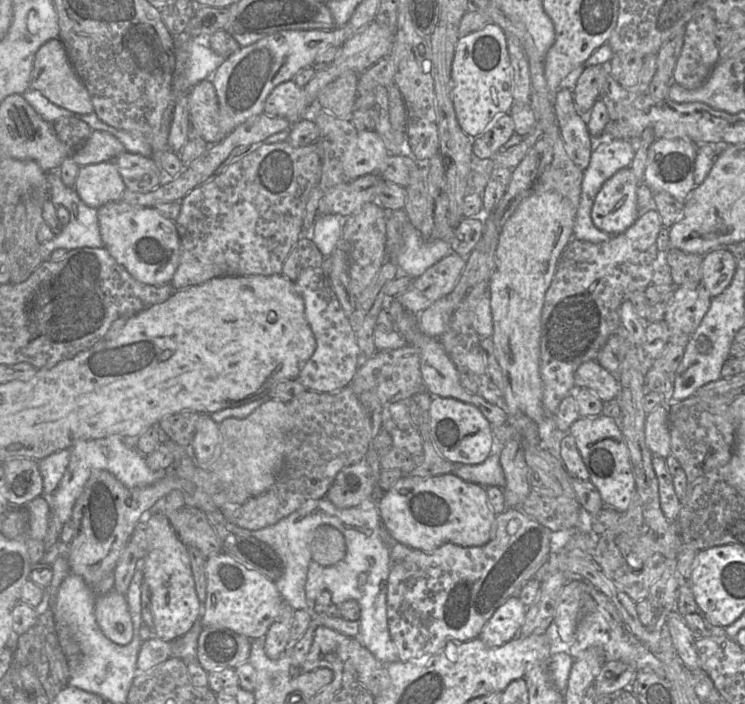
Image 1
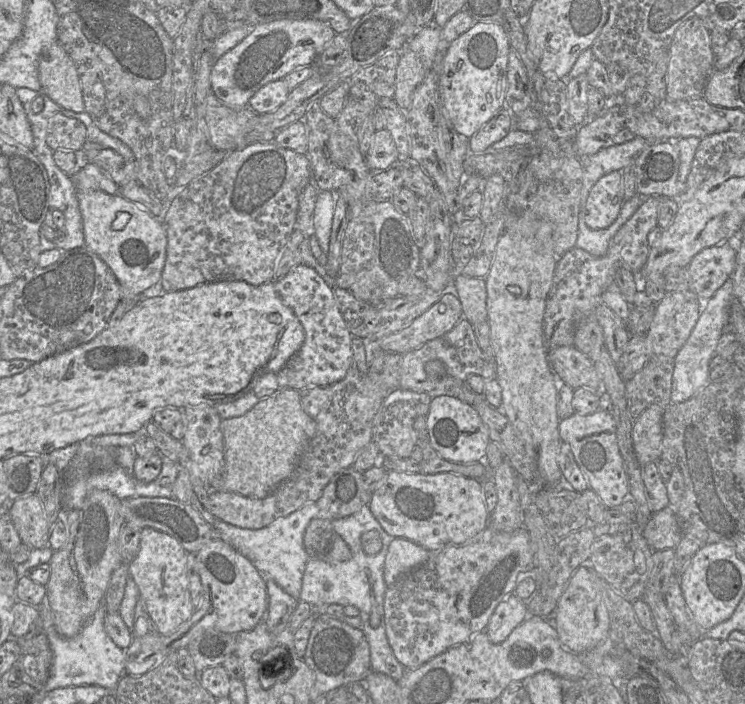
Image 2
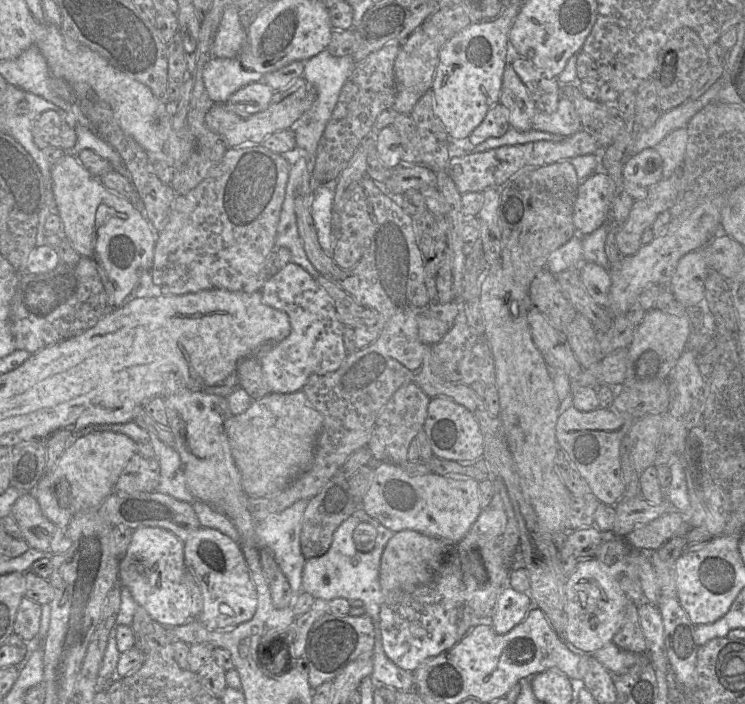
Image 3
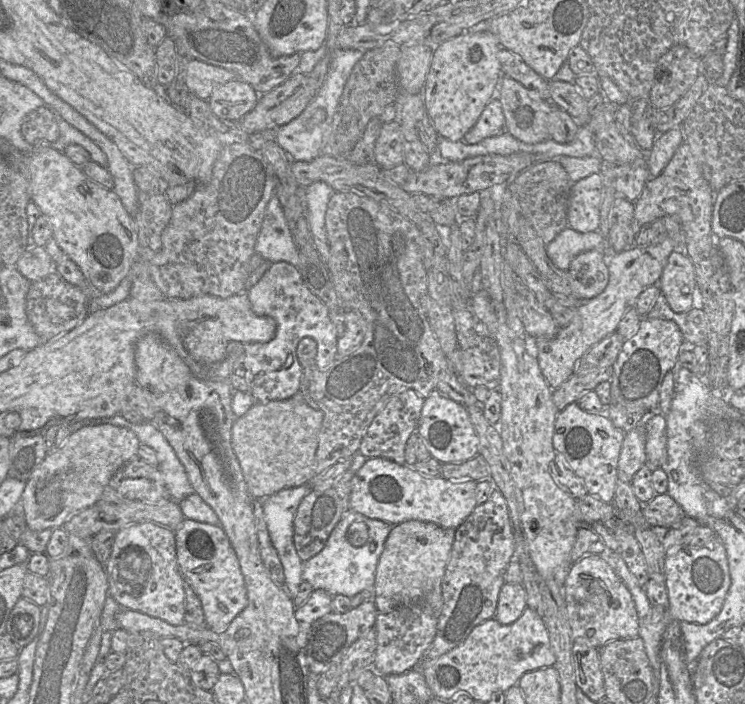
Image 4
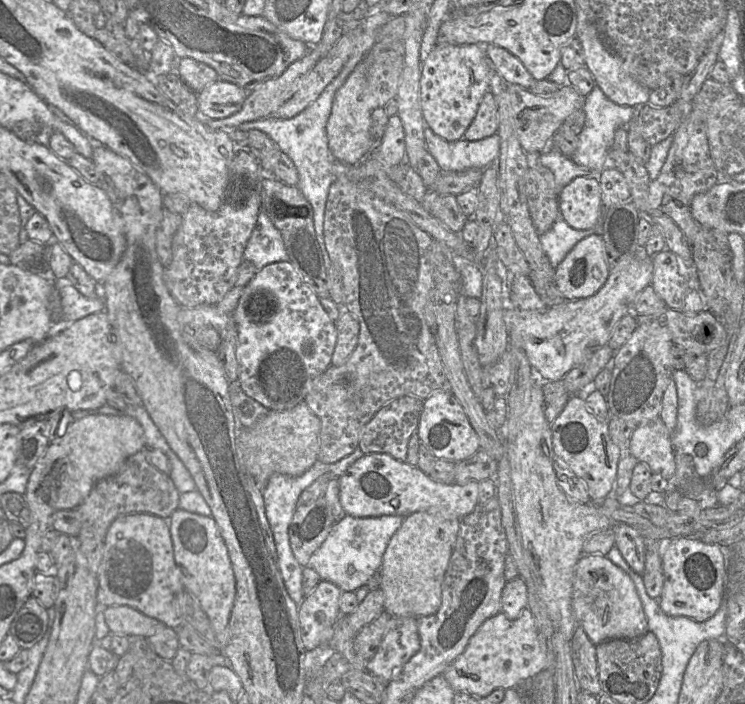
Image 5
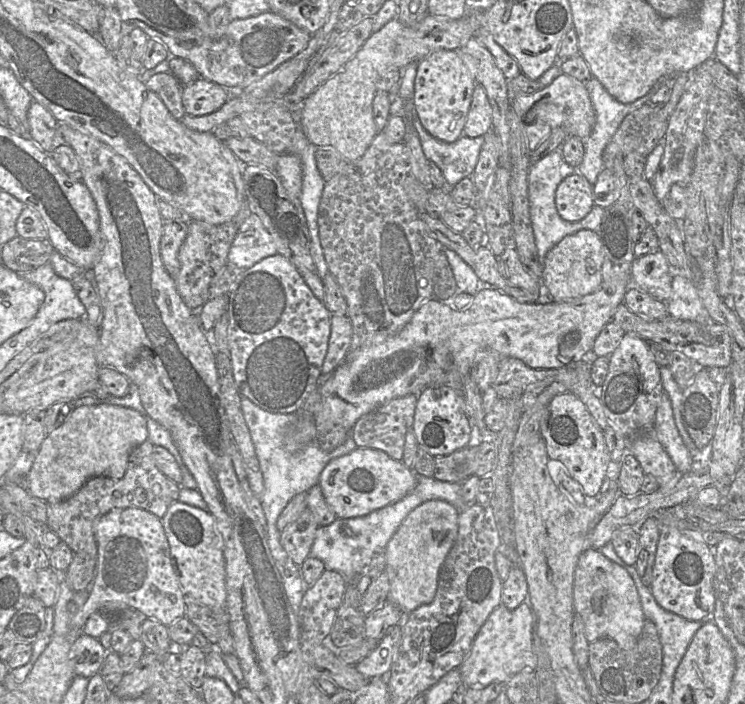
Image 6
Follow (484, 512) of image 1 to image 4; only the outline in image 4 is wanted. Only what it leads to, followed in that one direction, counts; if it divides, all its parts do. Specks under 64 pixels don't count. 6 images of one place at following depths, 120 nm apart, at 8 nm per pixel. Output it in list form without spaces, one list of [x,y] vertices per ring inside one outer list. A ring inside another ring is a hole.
[[[368,458],[351,480],[350,509],[368,518],[398,525],[419,520],[457,530],[477,506],[477,482],[427,477],[384,458]]]

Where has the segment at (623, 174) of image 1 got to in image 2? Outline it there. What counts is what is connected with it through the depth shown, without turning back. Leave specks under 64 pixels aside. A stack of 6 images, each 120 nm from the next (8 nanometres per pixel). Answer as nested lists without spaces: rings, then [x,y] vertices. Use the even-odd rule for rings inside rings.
[[[621,171],[604,175],[591,188],[582,207],[585,224],[592,230],[609,227],[618,217],[624,202]]]

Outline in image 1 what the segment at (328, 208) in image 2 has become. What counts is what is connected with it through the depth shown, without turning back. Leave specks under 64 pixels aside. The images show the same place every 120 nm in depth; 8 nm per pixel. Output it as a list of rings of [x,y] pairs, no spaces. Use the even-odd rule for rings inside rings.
[[[337,214],[318,215],[310,230],[310,238],[324,257],[342,246],[342,226],[345,217]]]

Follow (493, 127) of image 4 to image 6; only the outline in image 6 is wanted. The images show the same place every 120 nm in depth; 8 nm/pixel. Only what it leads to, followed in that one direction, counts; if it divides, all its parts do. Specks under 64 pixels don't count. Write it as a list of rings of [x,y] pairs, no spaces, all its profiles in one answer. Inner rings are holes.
[[[476,85],[463,134],[469,138],[483,137],[492,129],[492,108],[481,85]]]

